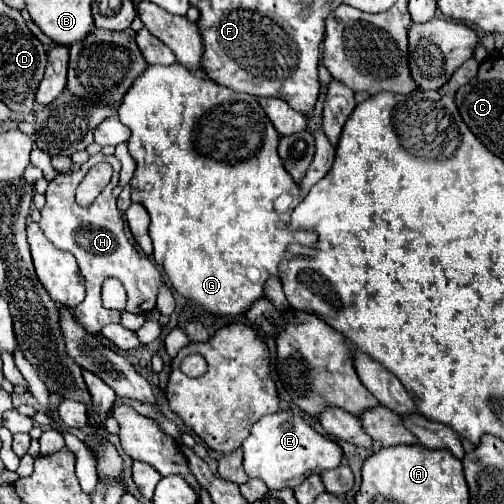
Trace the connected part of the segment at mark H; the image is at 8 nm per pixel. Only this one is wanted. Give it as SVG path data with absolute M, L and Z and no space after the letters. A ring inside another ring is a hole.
M95 154L91 156L81 170L77 172L69 172L69 174L57 174L51 182L49 188L45 192L47 196L47 204L41 210L41 230L43 234L49 238L49 242L59 248L59 250L67 250L77 258L79 270L85 278L85 290L87 296L81 304L77 304L71 312L75 316L75 320L91 334L99 334L103 326L111 324L111 322L119 322L121 320L121 312L119 310L107 310L101 304L101 284L107 278L117 278L125 292L127 292L127 306L125 312L133 312L133 314L145 314L149 310L155 308L155 300L159 294L159 288L163 284L163 276L157 270L157 266L149 260L143 258L127 240L125 230L123 230L123 216L115 206L115 196L111 194L111 190L117 186L119 180L119 170L121 170L121 162L115 156L105 156L105 154ZM97 162L109 162L113 166L113 178L107 184L107 188L99 194L99 200L95 200L87 210L77 206L75 202L75 188L77 188L77 176L85 176L87 170L97 164Z

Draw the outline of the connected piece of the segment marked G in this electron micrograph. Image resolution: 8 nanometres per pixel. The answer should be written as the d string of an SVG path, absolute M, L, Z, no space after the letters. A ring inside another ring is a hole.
M171 64L171 66L149 66L137 80L135 86L127 92L127 98L123 98L123 104L117 110L119 120L131 130L129 138L129 154L137 162L135 176L131 178L131 200L135 203L143 204L151 216L151 226L149 226L149 236L153 240L155 248L155 262L165 268L165 274L171 282L171 286L187 300L195 302L195 306L203 308L205 312L213 316L241 316L245 314L255 300L265 296L265 282L275 276L279 278L279 264L285 258L287 246L291 244L301 244L305 248L315 248L317 236L313 232L303 232L303 230L291 230L289 228L289 216L291 208L295 208L301 198L299 198L299 186L293 182L293 178L287 174L287 170L281 164L281 158L277 154L277 142L279 142L279 132L251 94L239 94L231 92L229 88L215 84L213 80L205 80L199 74L193 74L181 64ZM281 194L291 194L291 206L289 210L277 212L275 210L275 200Z

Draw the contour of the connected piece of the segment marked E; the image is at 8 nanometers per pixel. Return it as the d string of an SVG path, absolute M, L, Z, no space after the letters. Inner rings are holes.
M275 412L263 416L251 426L251 434L243 442L243 468L249 478L261 478L269 490L295 488L311 472L337 468L343 458L343 450L333 440L315 432L301 416L293 412Z

